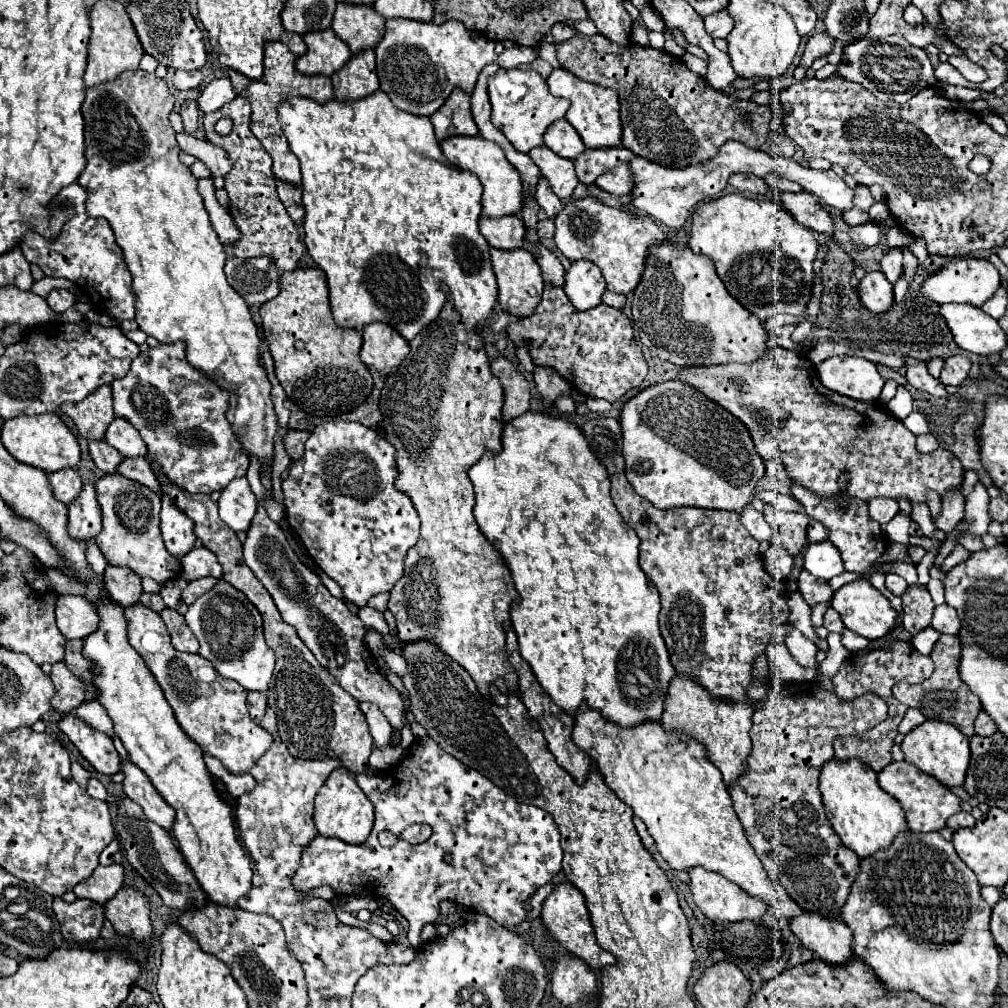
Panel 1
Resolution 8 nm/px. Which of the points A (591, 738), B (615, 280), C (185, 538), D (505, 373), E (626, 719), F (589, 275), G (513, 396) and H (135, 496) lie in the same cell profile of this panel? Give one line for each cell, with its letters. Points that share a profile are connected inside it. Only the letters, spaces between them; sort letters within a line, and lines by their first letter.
A
B
C
D G
E
F
H

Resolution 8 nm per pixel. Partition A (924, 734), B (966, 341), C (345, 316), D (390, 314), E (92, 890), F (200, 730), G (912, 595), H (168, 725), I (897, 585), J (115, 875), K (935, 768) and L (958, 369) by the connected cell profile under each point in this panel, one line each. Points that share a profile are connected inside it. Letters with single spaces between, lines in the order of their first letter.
A K
B
C D
E J
F
G
H
I
L

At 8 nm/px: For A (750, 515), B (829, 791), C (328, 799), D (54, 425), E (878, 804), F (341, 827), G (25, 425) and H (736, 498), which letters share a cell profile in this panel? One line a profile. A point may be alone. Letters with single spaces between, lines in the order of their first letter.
A
B E
C F
D G
H

